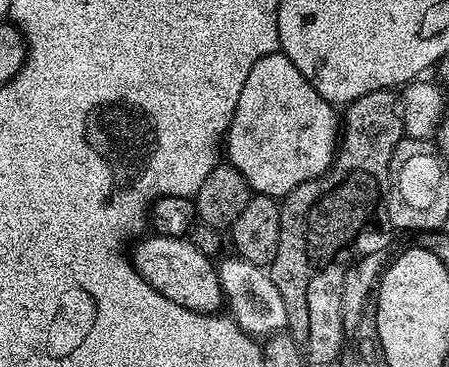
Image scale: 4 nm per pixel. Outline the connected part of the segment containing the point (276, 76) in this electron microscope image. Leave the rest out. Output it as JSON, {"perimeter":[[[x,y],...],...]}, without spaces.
{"perimeter":[[[278,50],[267,54],[263,58],[259,58],[259,62],[255,62],[255,66],[251,66],[251,74],[247,74],[247,82],[243,82],[243,94],[239,94],[239,102],[237,109],[233,115],[233,120],[229,124],[229,131],[223,137],[223,152],[227,157],[228,163],[235,170],[239,170],[239,174],[243,174],[243,178],[249,183],[250,189],[254,193],[262,196],[272,196],[274,198],[283,198],[291,190],[295,190],[295,186],[299,186],[303,182],[307,182],[311,178],[321,176],[333,164],[333,158],[337,151],[339,143],[339,112],[334,105],[325,100],[315,90],[315,86],[310,82],[307,77],[299,71],[298,68],[289,61],[285,53]]]}

